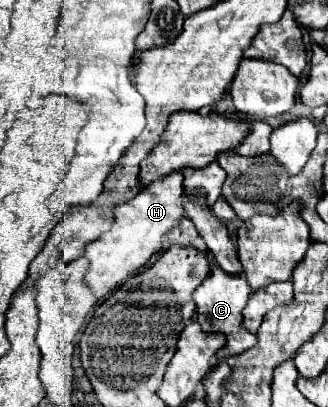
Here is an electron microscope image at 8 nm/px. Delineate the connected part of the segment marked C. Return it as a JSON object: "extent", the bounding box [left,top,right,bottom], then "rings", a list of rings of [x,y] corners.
{"extent":[192,265,256,359],"rings":[[[218,265],[212,267],[208,281],[204,281],[192,293],[192,299],[198,305],[198,323],[202,325],[202,329],[204,331],[218,331],[218,333],[224,333],[224,337],[226,337],[224,349],[220,349],[220,353],[216,355],[218,359],[238,355],[256,343],[256,335],[242,327],[242,309],[246,307],[250,293],[252,293],[250,285],[246,283],[244,277],[230,277]]]}

